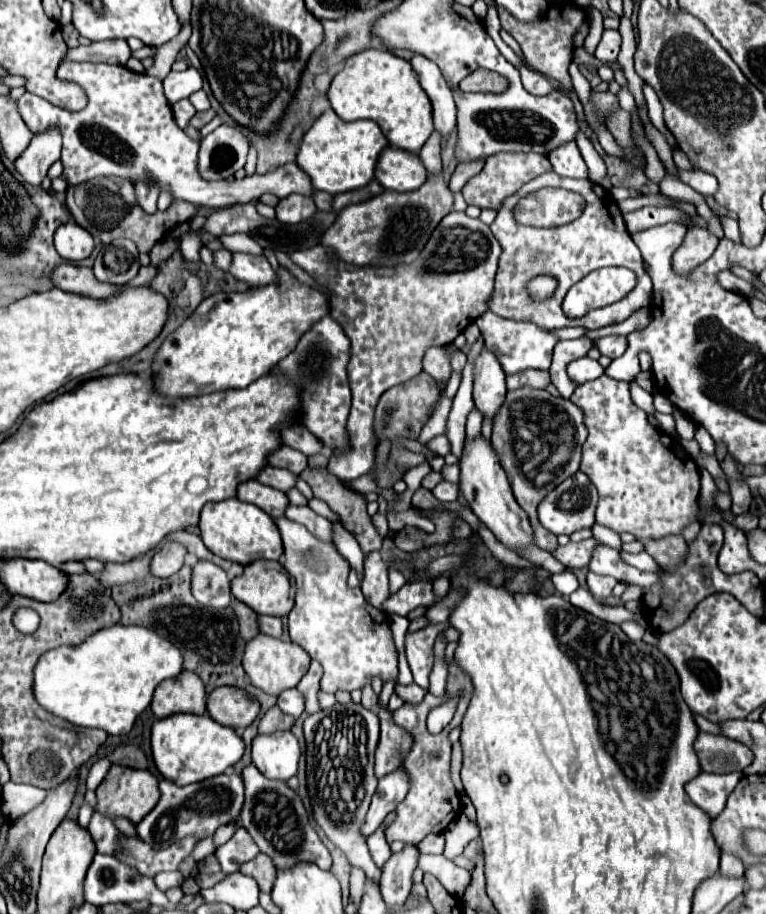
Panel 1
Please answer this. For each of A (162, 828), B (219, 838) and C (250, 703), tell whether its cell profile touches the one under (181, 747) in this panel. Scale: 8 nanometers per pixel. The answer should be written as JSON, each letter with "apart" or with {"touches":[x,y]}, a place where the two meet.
{"A":{"touches":[194,782]},"B":"apart","C":{"touches":[220,722]}}

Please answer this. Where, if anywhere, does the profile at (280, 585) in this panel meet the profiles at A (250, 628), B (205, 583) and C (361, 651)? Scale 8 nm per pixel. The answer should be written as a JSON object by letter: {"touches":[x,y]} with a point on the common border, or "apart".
{"A":{"touches":[247,606]},"B":{"touches":[230,590]},"C":{"touches":[295,585]}}

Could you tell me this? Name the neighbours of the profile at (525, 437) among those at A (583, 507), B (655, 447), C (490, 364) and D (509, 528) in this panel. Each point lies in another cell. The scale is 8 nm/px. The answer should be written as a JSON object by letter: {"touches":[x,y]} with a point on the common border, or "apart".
{"A":{"touches":[543,498]},"B":{"touches":[585,428]},"C":{"touches":[500,406]},"D":{"touches":[511,490]}}

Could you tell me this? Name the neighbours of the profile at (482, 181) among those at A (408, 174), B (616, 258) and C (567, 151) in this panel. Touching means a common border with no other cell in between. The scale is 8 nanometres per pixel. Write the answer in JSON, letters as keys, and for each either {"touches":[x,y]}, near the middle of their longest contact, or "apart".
{"A":"apart","B":{"touches":[522,186]},"C":{"touches":[550,162]}}

